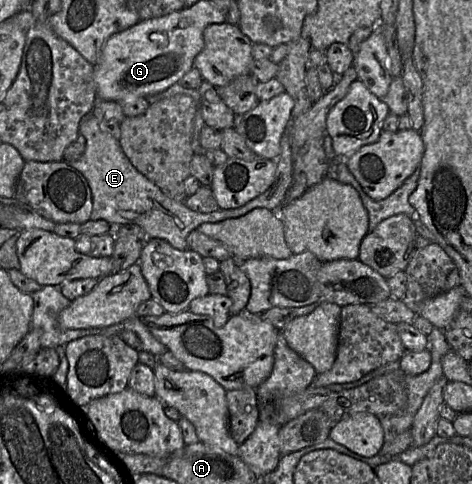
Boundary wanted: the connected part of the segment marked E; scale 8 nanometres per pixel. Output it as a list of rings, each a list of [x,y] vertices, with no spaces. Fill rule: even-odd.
[[[92,111],[84,115],[79,124],[79,134],[86,139],[85,151],[79,159],[68,164],[86,178],[91,189],[92,212],[90,220],[105,220],[111,225],[136,224],[145,230],[148,238],[159,238],[167,241],[175,249],[187,250],[187,236],[202,224],[238,218],[256,208],[278,211],[292,183],[293,160],[289,141],[291,128],[287,124],[281,138],[281,154],[277,159],[277,172],[273,184],[264,193],[241,207],[219,208],[211,213],[193,211],[185,205],[185,202],[167,197],[157,185],[133,166],[119,141],[101,130]]]

